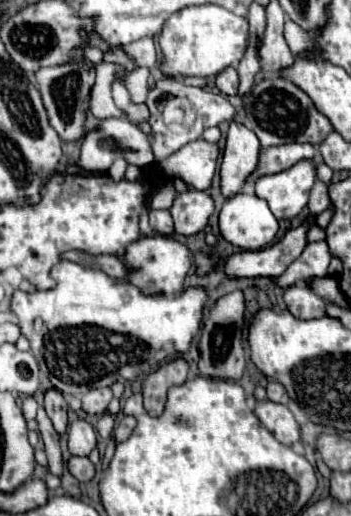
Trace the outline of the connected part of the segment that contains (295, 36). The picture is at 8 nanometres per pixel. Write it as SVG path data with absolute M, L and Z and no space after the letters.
M286 19L286 25L284 25L284 37L286 37L288 47L294 49L294 51L292 51L294 55L298 55L302 49L312 47L312 37L306 35L306 33L302 31L302 27L296 25L296 23L290 21L290 19Z

